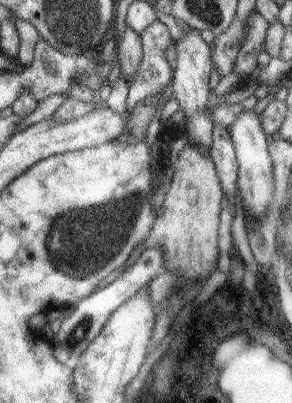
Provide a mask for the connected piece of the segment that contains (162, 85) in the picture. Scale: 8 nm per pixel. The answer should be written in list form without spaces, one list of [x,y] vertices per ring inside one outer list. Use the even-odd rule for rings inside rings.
[[[157,21],[144,34],[145,62],[139,76],[133,80],[127,108],[133,111],[139,103],[151,96],[162,94],[176,80],[175,66],[167,52],[175,43],[171,28]]]

